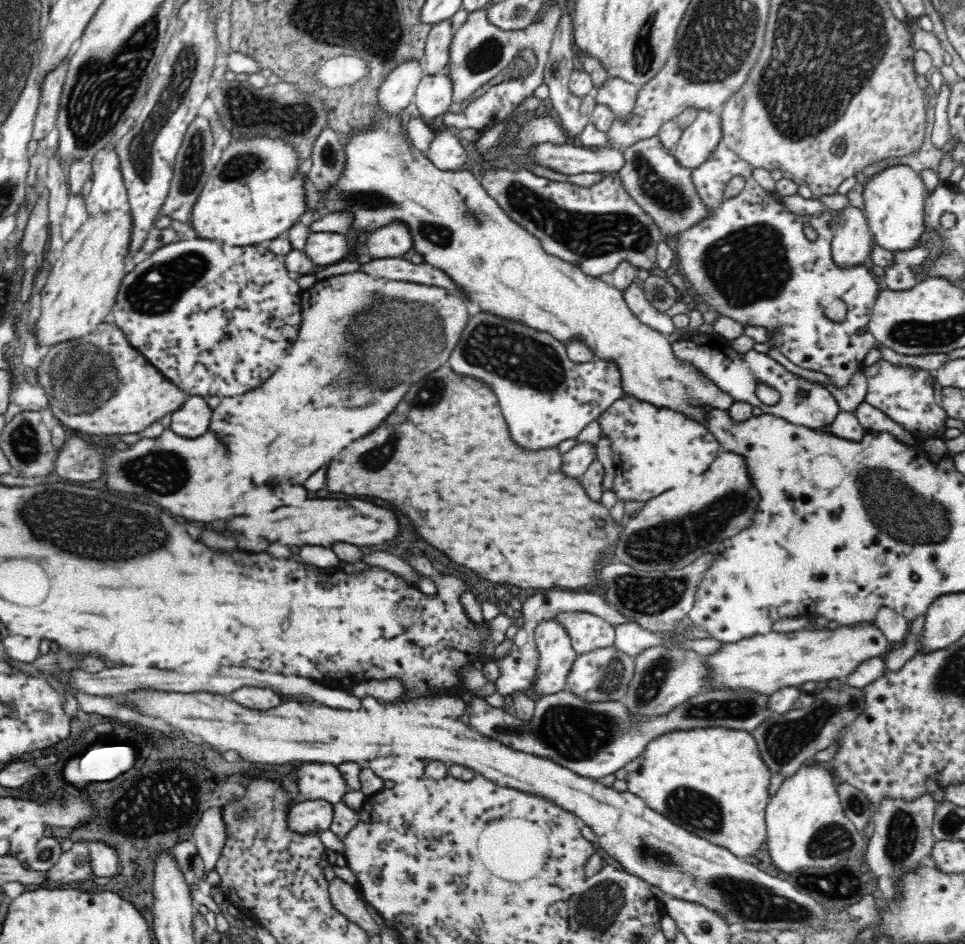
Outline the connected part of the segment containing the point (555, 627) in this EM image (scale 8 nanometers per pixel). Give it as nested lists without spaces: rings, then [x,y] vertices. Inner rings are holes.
[[[554,619],[542,621],[535,628],[534,641],[539,653],[537,678],[528,693],[542,698],[565,690],[566,678],[578,656],[566,629]]]

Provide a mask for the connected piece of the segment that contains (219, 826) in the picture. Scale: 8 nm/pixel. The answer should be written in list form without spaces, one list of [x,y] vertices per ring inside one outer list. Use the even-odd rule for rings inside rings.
[[[210,806],[200,817],[193,832],[193,841],[205,864],[205,872],[214,870],[226,842],[227,830],[222,807]]]

